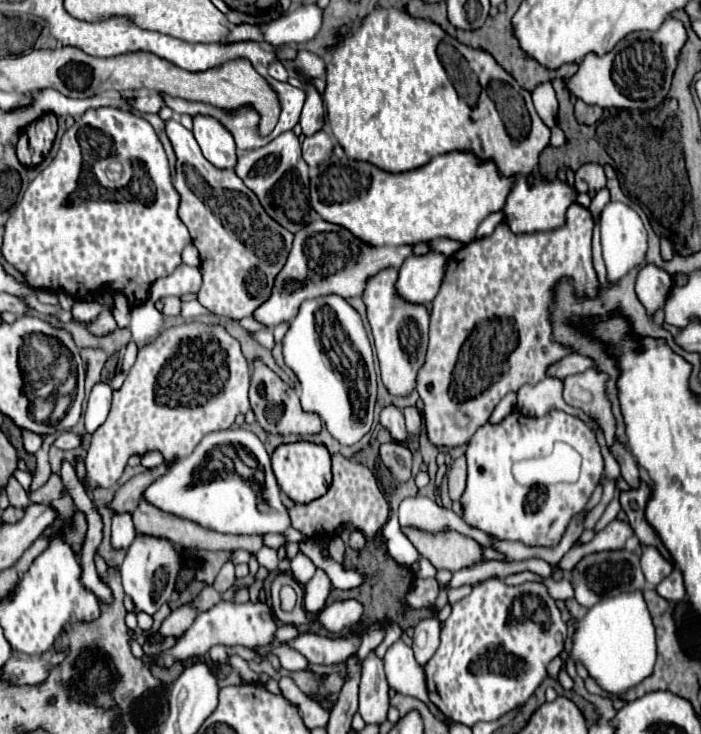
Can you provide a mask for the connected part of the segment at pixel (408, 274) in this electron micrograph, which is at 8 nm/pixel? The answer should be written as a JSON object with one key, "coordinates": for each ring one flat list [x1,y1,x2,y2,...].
{"coordinates":[[439,252,409,256,397,270,395,294,411,304,431,304,439,292,447,258]]}

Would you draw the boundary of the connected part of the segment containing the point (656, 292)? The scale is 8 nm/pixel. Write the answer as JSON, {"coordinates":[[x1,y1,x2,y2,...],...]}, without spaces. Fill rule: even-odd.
{"coordinates":[[649,264,639,270,635,290,647,312,653,314,657,308,663,306,663,300,667,300,667,292,671,290,671,286,673,286,671,276,665,270]]}

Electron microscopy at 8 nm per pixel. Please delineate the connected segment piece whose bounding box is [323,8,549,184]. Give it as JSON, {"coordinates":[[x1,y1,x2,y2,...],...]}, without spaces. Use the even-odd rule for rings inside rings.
{"coordinates":[[377,8,369,12,355,34,343,38,339,46,331,48,323,98,329,126,345,150,345,156,369,162,393,174,425,166,439,154,471,152,481,162,495,162,499,176,527,176,527,182,533,184,539,154,549,144,549,128,537,116,531,94,523,92,523,88,519,88,515,80,507,76,491,56,487,56,487,52,459,44,429,20,413,20,403,8],[441,42,449,42,457,48,477,74,489,74,487,84,491,80,503,80,517,88,531,114,531,136,513,144,505,132,495,102,485,90,481,92,475,112,463,104,437,56,437,46]]}

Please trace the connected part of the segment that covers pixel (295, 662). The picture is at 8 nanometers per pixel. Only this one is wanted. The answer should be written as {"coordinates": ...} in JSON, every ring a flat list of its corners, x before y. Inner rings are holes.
{"coordinates":[[265,644,265,646,255,646,253,652,257,652,259,656,277,656,281,660,281,666,289,672,297,672,297,670,307,670,309,668,309,660,297,652,295,648,291,648,289,644]]}

